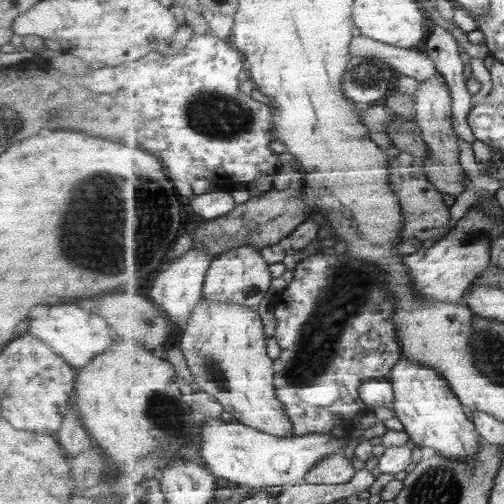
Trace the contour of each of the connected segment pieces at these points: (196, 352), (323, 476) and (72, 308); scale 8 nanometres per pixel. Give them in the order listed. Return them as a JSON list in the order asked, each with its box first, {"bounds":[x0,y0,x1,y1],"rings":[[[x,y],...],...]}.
[{"bounds":[179,298,294,438],"rings":[[[205,298],[195,308],[191,319],[181,329],[181,333],[179,346],[184,350],[185,360],[194,374],[194,382],[201,391],[214,396],[241,424],[279,438],[294,435],[294,424],[286,406],[278,397],[275,386],[275,360],[269,358],[267,354],[266,327],[258,311],[242,304],[223,304]]]},{"bounds":[303,453,357,484],"rings":[[[343,453],[332,454],[322,460],[310,474],[306,474],[303,482],[307,484],[345,484],[353,480],[357,471],[357,468],[353,466],[353,459],[345,458]]]},{"bounds":[25,304,113,370],"rings":[[[57,304],[51,308],[51,314],[47,312],[45,320],[31,320],[25,322],[29,324],[27,332],[32,337],[46,344],[51,350],[60,356],[74,370],[78,370],[81,366],[85,366],[93,356],[101,354],[103,350],[107,350],[113,341],[111,329],[107,323],[99,316],[81,310],[75,304]]]}]

